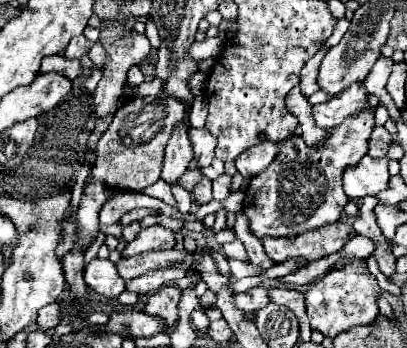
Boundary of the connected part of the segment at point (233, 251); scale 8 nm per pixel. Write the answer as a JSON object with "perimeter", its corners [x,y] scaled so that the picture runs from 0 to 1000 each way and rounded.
{"perimeter":[[[577,687],[572,698],[558,698],[548,704],[548,721],[553,721],[553,739],[572,739],[572,744],[592,744],[592,750],[607,750],[607,721],[597,710],[597,698],[587,687]]]}

